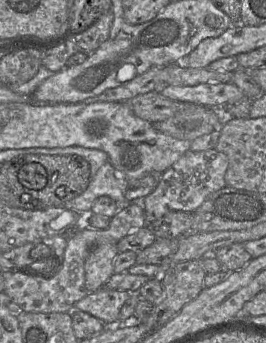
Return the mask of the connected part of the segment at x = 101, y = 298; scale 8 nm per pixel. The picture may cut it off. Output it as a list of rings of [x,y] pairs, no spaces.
[[[107,287],[89,292],[75,303],[75,309],[87,312],[99,319],[106,326],[118,324],[121,307],[131,295],[125,290],[114,290]]]

